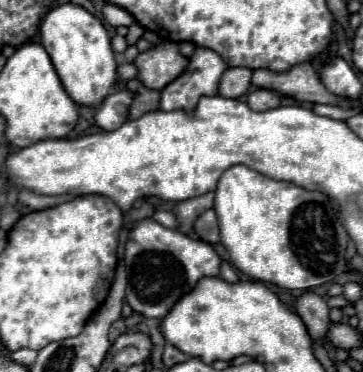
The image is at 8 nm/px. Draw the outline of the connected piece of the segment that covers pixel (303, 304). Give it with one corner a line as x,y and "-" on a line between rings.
304,291
298,301
296,301
296,311
302,317
308,333
316,339
324,339
328,325
330,325
330,317
328,317
328,305
326,301
316,295
314,291

